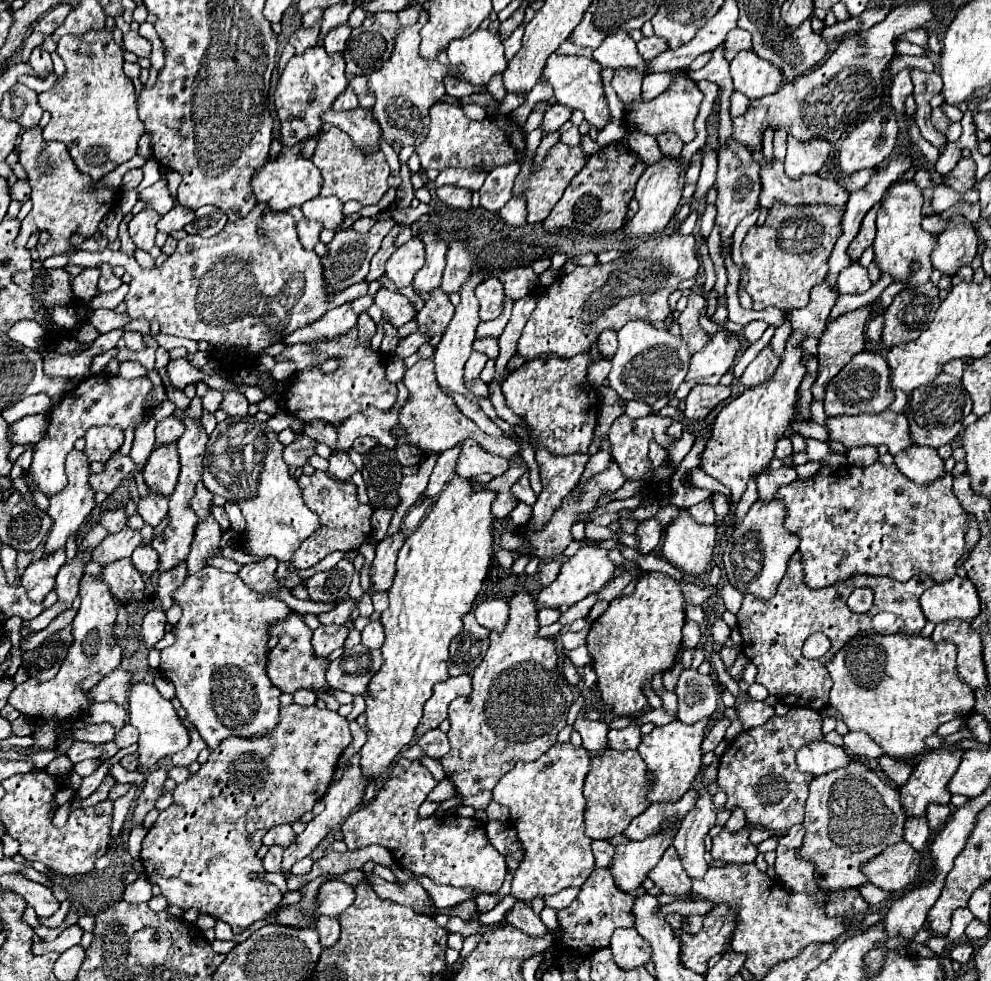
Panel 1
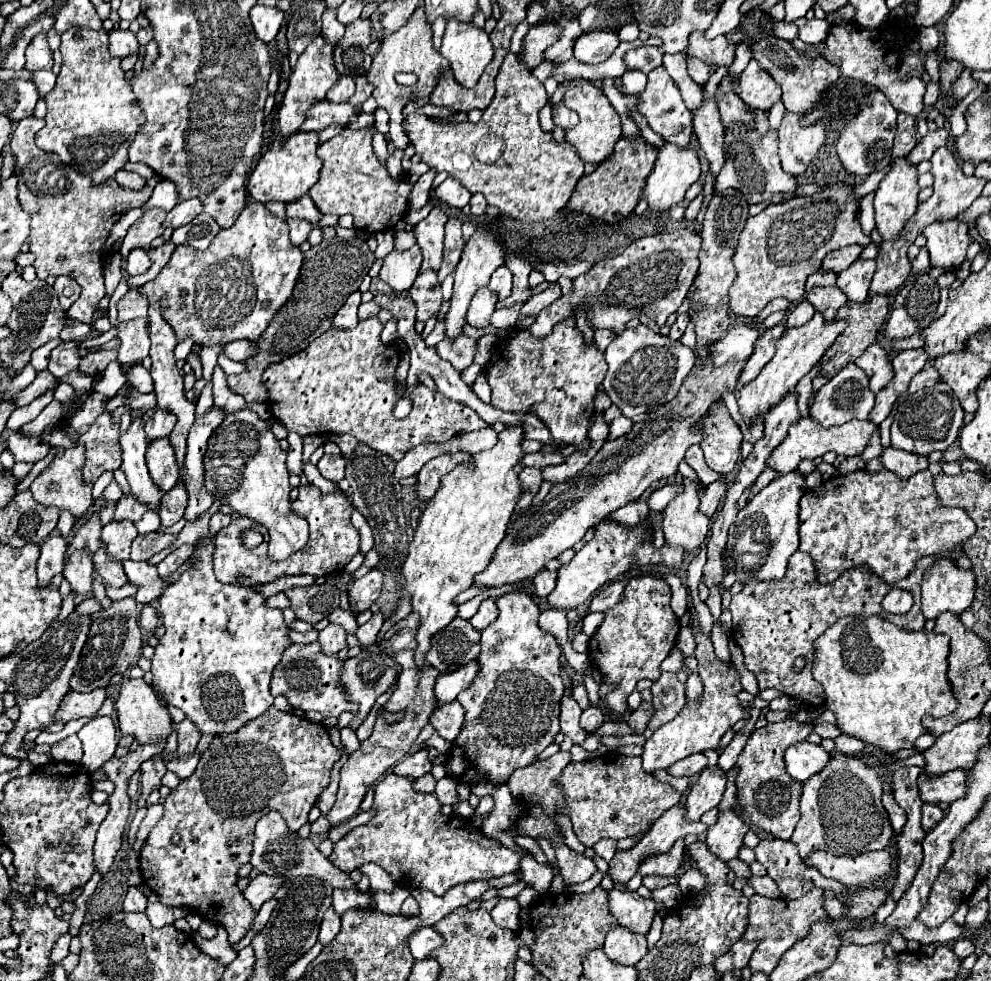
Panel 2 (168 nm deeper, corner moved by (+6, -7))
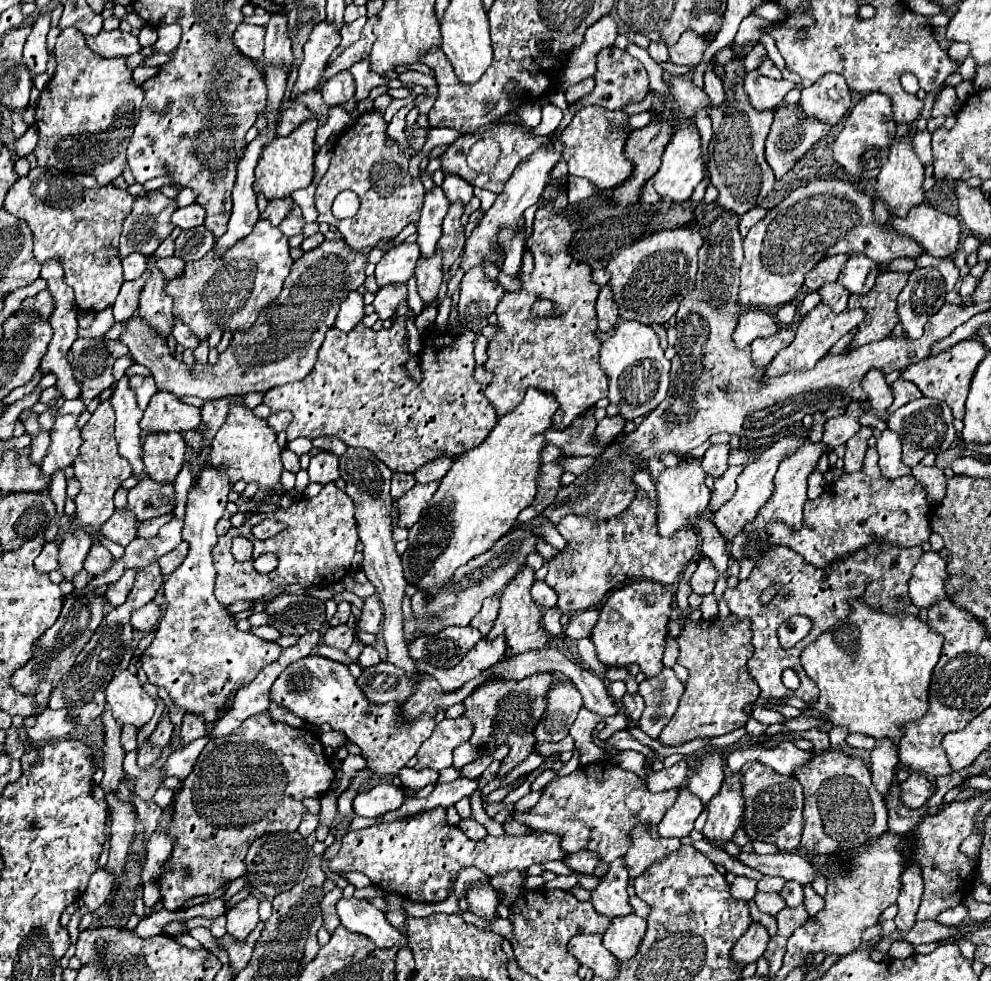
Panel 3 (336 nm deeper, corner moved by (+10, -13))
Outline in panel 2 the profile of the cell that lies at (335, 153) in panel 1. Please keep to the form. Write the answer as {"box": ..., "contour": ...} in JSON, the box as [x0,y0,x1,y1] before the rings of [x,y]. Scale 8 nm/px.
{"box":[309,128,413,234],"contour":[[[343,128],[335,138],[321,144],[317,154],[323,160],[323,168],[317,184],[309,190],[309,196],[321,214],[351,214],[355,228],[375,234],[385,228],[395,228],[395,224],[405,216],[413,184],[405,176],[393,178],[387,172],[373,152],[371,138],[373,132],[369,128]]]}

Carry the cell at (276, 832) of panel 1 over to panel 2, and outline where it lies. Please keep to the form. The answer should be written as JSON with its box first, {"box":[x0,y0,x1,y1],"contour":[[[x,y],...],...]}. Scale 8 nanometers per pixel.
{"box":[251,812,357,888],"contour":[[[271,812],[263,816],[255,826],[255,840],[253,840],[253,852],[251,852],[251,866],[259,870],[261,874],[269,876],[281,876],[285,882],[297,878],[297,876],[317,876],[325,882],[329,882],[333,888],[357,888],[357,884],[349,878],[349,874],[335,868],[313,844],[311,838],[301,838],[299,834],[291,832],[285,826],[285,820],[279,812]]]}

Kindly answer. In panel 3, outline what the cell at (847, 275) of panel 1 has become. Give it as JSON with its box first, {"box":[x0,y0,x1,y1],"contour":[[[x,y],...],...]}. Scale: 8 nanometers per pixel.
{"box":[837,254,879,296],"contour":[[[851,254],[837,280],[851,294],[865,296],[875,286],[877,274],[879,274],[879,266],[873,260],[865,258],[865,254]]]}

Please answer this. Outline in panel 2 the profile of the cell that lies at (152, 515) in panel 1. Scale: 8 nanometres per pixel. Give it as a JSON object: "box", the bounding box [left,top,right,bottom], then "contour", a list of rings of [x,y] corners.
{"box":[119,414,161,510],"contour":[[[143,414],[131,420],[131,426],[127,432],[119,438],[121,450],[123,450],[123,464],[121,470],[127,476],[127,482],[131,486],[131,492],[137,492],[141,500],[149,500],[153,504],[151,510],[157,508],[157,500],[161,500],[161,490],[155,486],[155,482],[149,476],[149,468],[145,464],[145,452],[147,452],[147,436],[143,430]]]}

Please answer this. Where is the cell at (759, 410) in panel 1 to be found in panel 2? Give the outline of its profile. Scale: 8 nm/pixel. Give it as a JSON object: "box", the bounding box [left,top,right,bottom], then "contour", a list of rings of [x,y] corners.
{"box":[739,312,847,420],"contour":[[[815,312],[815,316],[807,324],[803,324],[799,328],[789,328],[785,332],[785,336],[781,336],[777,340],[777,352],[769,360],[769,364],[759,372],[759,376],[755,380],[745,384],[739,392],[739,408],[741,408],[741,414],[745,416],[745,420],[753,420],[759,414],[765,414],[777,402],[781,402],[783,396],[787,392],[791,392],[795,388],[795,384],[821,360],[821,356],[827,352],[827,348],[835,342],[835,338],[845,328],[847,328],[845,320],[827,322],[823,318],[823,314],[819,314],[819,312]]]}

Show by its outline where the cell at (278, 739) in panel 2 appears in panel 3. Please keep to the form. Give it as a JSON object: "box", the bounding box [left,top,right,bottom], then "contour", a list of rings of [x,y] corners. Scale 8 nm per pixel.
{"box":[157,710,335,910],"contour":[[[267,710],[249,716],[231,734],[209,740],[199,754],[193,772],[183,780],[181,790],[177,790],[171,808],[171,822],[165,832],[175,844],[171,858],[163,864],[163,872],[157,878],[163,906],[167,910],[181,910],[187,900],[211,896],[225,880],[245,876],[245,854],[251,842],[269,832],[297,832],[307,814],[303,798],[321,798],[331,788],[333,778],[335,774],[325,758],[319,736],[309,728],[293,728],[285,722],[273,722]]]}

